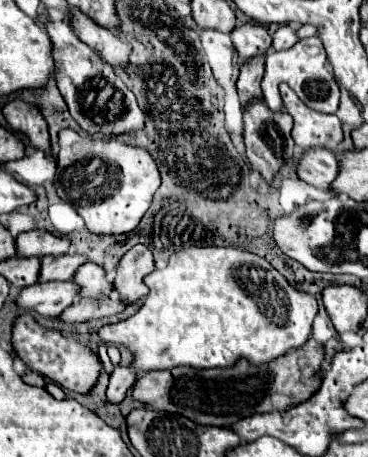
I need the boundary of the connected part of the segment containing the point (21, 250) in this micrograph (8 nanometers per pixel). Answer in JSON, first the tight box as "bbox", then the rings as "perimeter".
{"bbox":[16,229,70,257],"perimeter":[[[46,229],[24,231],[16,237],[16,255],[20,257],[44,257],[44,255],[64,255],[68,253],[70,241],[64,237],[54,237]]]}

